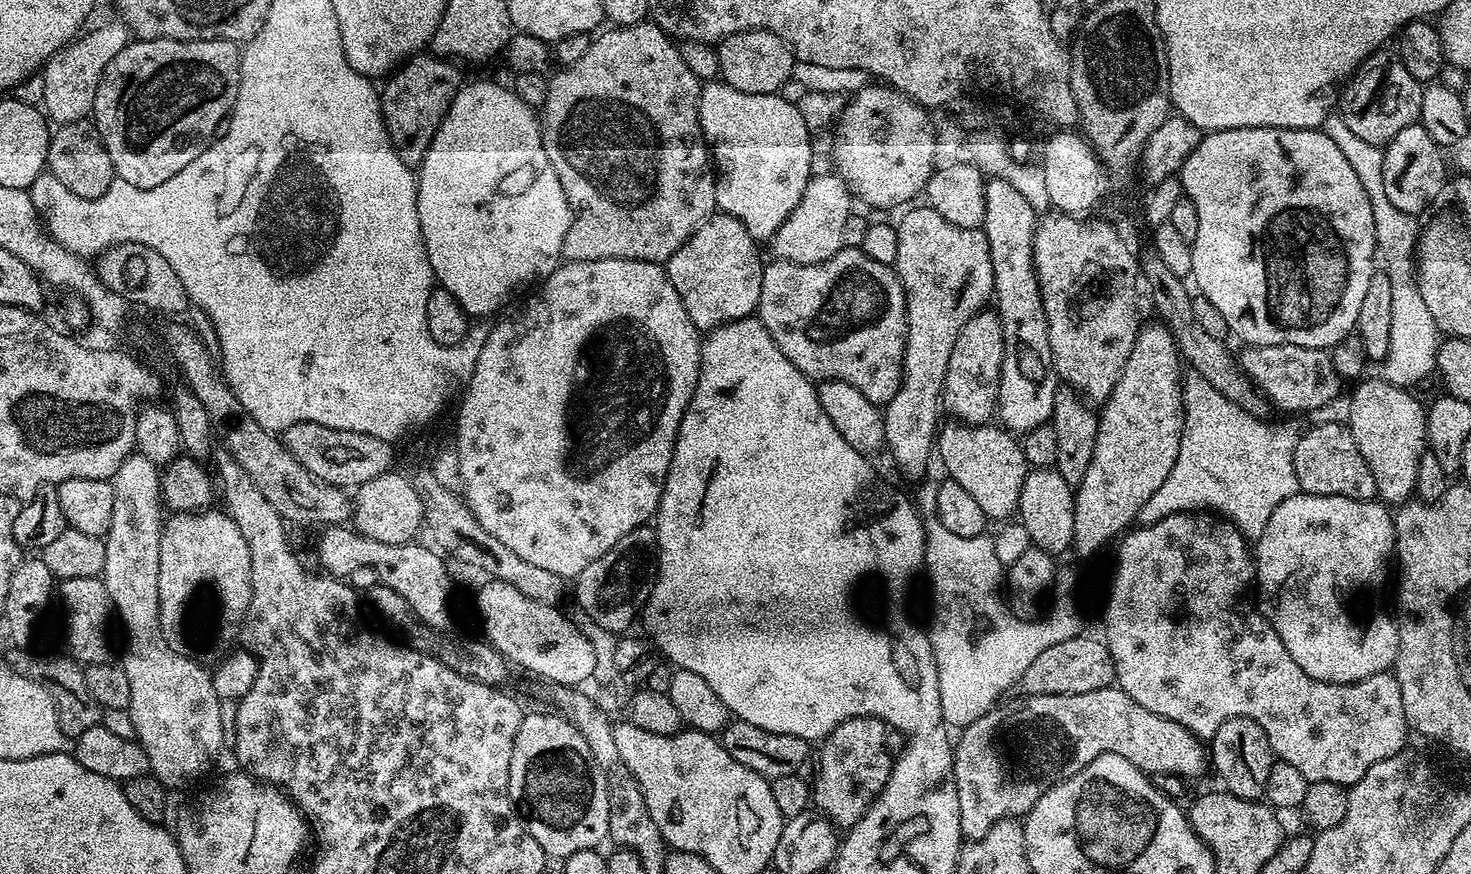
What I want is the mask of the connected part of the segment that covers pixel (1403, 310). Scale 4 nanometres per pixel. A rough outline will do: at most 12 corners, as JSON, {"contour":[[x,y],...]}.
{"contour":[[1345,117],[1322,130],[1374,212],[1392,284],[1383,375],[1408,386],[1436,367],[1438,329],[1414,283],[1417,217],[1386,194],[1384,148]]}

